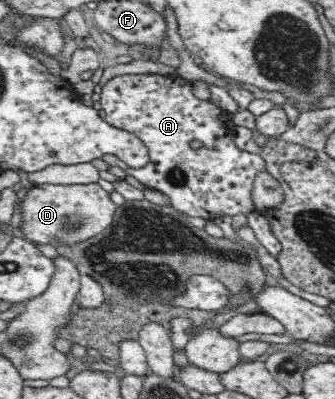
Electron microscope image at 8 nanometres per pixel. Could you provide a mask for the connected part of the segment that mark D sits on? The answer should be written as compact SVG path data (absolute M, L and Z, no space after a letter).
M98 183L90 184L37 184L31 188L21 208L26 239L50 245L55 239L64 243L78 243L97 236L113 223L117 204Z

